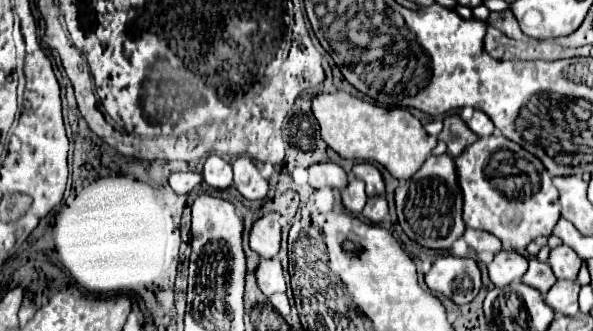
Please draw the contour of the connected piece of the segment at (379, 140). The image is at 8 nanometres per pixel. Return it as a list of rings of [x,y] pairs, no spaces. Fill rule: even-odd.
[[[346,92],[318,94],[312,100],[312,112],[320,124],[322,140],[336,154],[356,162],[378,162],[398,180],[412,178],[432,154],[438,142],[438,138],[430,136],[420,120],[408,110],[382,108]]]

